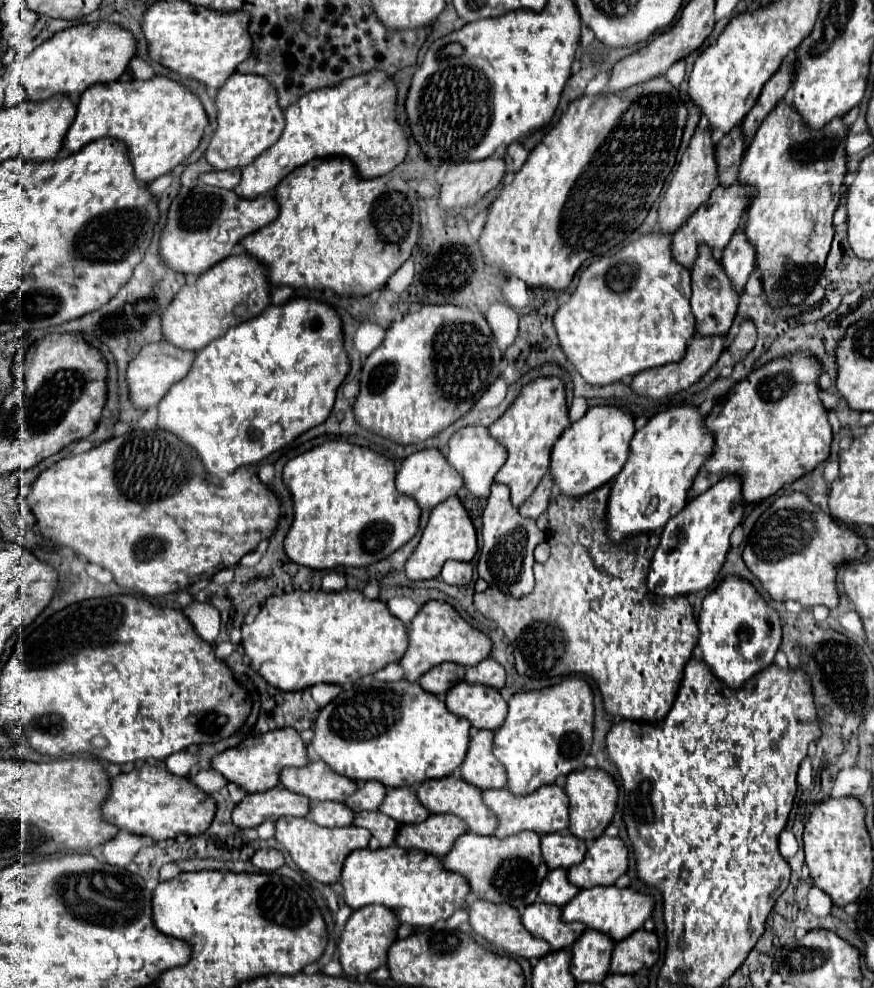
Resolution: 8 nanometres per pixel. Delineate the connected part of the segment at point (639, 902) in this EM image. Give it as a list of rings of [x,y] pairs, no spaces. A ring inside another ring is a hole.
[[[615,885],[611,887],[591,887],[579,891],[563,909],[561,909],[561,921],[567,923],[583,923],[587,929],[601,931],[603,935],[611,937],[613,941],[621,941],[629,935],[633,935],[637,929],[643,927],[645,919],[651,915],[653,909],[653,899],[649,895],[631,891],[631,889],[617,889]]]

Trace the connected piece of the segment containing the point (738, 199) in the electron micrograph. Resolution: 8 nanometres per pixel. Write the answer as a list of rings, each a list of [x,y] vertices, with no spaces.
[[[731,185],[727,189],[725,187],[717,187],[711,193],[711,199],[705,205],[701,205],[693,213],[693,217],[689,217],[687,223],[679,231],[673,233],[673,239],[671,239],[673,261],[691,271],[695,261],[697,261],[697,257],[699,257],[699,247],[701,245],[707,245],[711,249],[713,257],[719,259],[721,251],[729,245],[729,239],[737,231],[739,221],[743,217],[743,197],[747,197],[747,193],[743,193],[743,189],[739,189],[739,185]]]

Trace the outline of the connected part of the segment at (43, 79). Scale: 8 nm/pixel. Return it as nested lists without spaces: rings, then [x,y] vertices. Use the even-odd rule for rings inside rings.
[[[89,23],[69,27],[55,33],[51,39],[41,43],[21,63],[21,85],[29,101],[47,101],[53,95],[67,95],[77,99],[85,89],[101,83],[119,79],[131,57],[135,55],[135,39],[129,31],[111,23]]]

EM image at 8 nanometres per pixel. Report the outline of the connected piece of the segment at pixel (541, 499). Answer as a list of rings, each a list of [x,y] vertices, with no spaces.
[[[547,473],[543,479],[541,479],[541,483],[537,485],[537,489],[535,489],[535,493],[519,507],[519,513],[523,515],[523,517],[531,517],[531,519],[537,519],[545,509],[547,509],[547,505],[549,505],[549,495],[551,495],[551,475]]]

